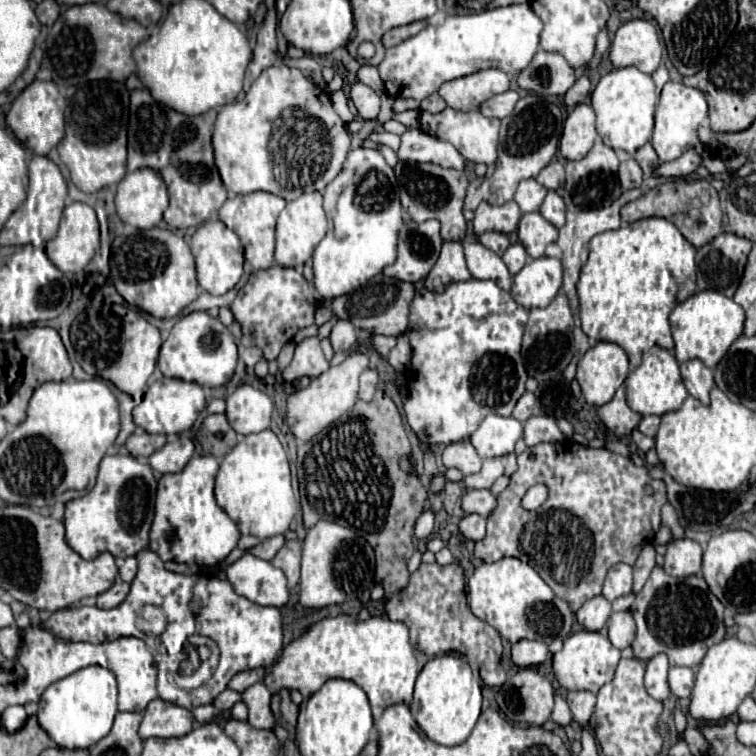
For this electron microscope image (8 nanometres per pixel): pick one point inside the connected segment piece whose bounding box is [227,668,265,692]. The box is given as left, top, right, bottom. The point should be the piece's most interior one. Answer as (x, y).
(242, 681)

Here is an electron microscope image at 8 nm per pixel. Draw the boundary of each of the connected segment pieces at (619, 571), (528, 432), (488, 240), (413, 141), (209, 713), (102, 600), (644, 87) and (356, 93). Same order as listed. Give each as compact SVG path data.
M617 564L609 570L607 578L605 578L605 586L603 586L603 596L607 600L615 600L619 596L625 596L631 592L633 586L633 578L631 578L631 566L629 564Z
M531 416L525 422L525 444L537 446L541 442L563 442L565 436L549 416Z
M495 230L481 234L481 236L479 236L479 240L483 242L483 246L491 248L491 250L493 250L493 252L497 252L499 256L503 256L503 252L505 252L505 250L509 248L509 244L511 244L511 240L509 240L509 234L495 232Z
M413 128L401 136L401 146L397 150L399 160L411 162L435 162L445 168L465 170L465 158L457 152L455 146L439 138L423 134L423 130Z
M207 704L207 706L197 706L197 708L193 708L191 714L195 716L197 722L203 724L203 722L211 722L211 720L219 714L219 710L217 710L213 704Z
M117 578L115 584L107 592L97 596L97 606L99 608L115 608L125 600L127 594L129 594L129 584L123 582L121 578Z
M635 66L615 68L605 74L591 94L591 106L597 114L597 132L601 140L613 150L623 150L633 154L651 140L653 134L653 114L657 106L655 82L649 74L643 74Z
M355 82L351 88L351 100L353 100L353 104L355 104L355 108L363 120L375 120L377 118L381 100L369 86L365 86L363 82Z

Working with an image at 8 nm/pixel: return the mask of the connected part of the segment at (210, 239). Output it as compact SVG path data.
M209 220L197 228L191 236L191 252L195 256L197 266L197 282L209 294L225 294L235 288L243 274L243 246L233 230L229 230L221 220Z

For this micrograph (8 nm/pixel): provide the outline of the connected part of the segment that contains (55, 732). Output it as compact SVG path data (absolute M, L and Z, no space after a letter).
M87 666L71 676L53 682L39 700L37 718L49 738L69 750L89 748L105 738L117 714L117 680L111 670L101 666Z

